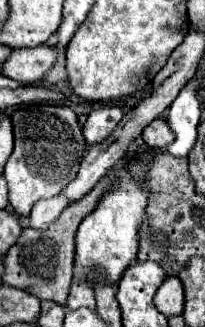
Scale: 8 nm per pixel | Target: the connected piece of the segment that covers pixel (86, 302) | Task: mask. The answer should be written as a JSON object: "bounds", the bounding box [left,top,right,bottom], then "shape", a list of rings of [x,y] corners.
{"bounds":[66,280,96,310],"shape":[[[74,280],[72,282],[72,288],[70,288],[70,294],[68,294],[68,304],[66,304],[70,310],[76,310],[80,306],[86,306],[86,308],[96,308],[96,300],[94,300],[94,292],[92,292],[92,286],[88,282],[82,282],[82,280]]]}

